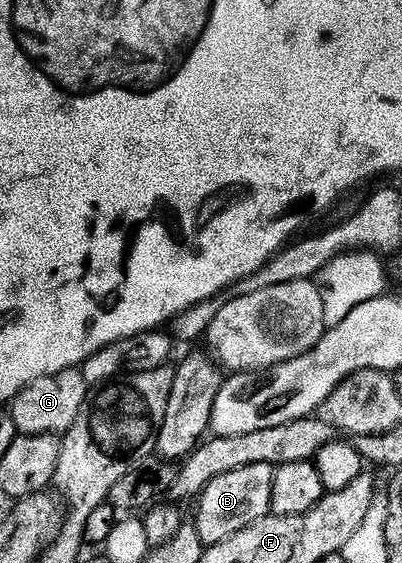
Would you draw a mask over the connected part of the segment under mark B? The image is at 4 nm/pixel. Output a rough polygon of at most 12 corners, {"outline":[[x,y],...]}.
{"outline":[[275,466],[214,474],[197,494],[203,546],[270,513]]}

